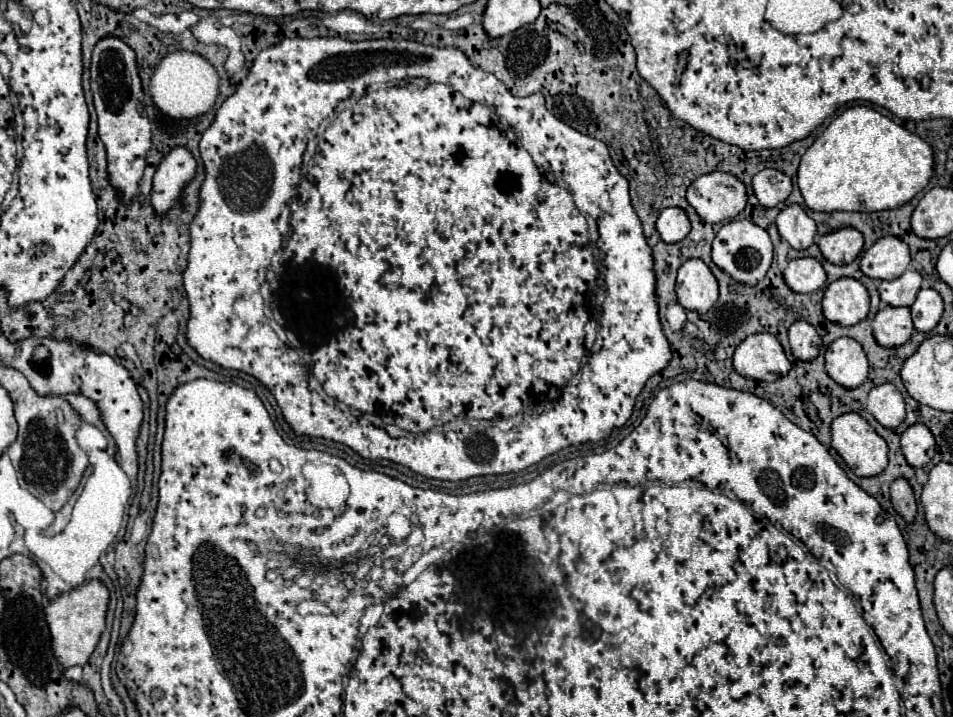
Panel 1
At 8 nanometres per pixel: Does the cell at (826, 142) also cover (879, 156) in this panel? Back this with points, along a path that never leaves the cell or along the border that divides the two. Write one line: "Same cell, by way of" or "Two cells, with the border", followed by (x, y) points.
Same cell, by way of (856, 137)

